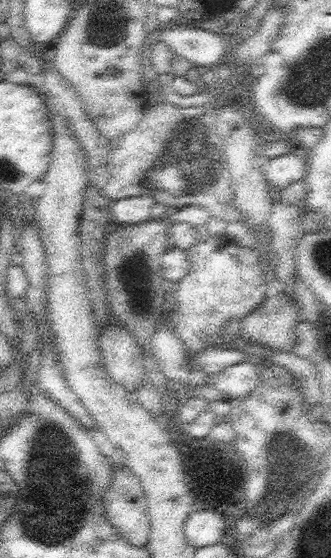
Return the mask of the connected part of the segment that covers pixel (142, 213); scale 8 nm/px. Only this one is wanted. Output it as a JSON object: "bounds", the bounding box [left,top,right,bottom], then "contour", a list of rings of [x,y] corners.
{"bounds":[111,195,157,226],"contour":[[[152,195],[136,196],[114,202],[111,207],[112,226],[116,224],[129,226],[150,220],[154,204],[157,203]]]}

